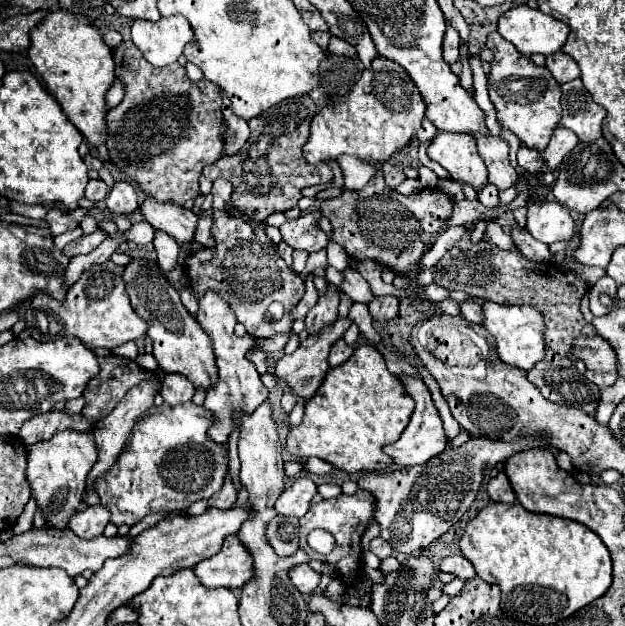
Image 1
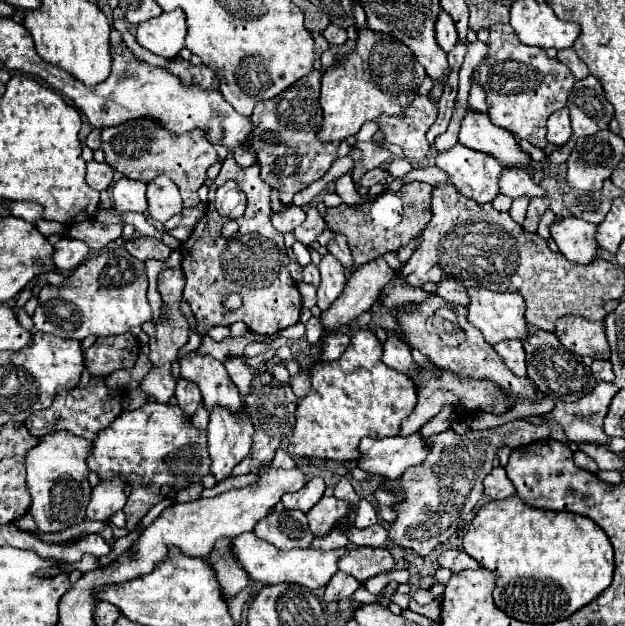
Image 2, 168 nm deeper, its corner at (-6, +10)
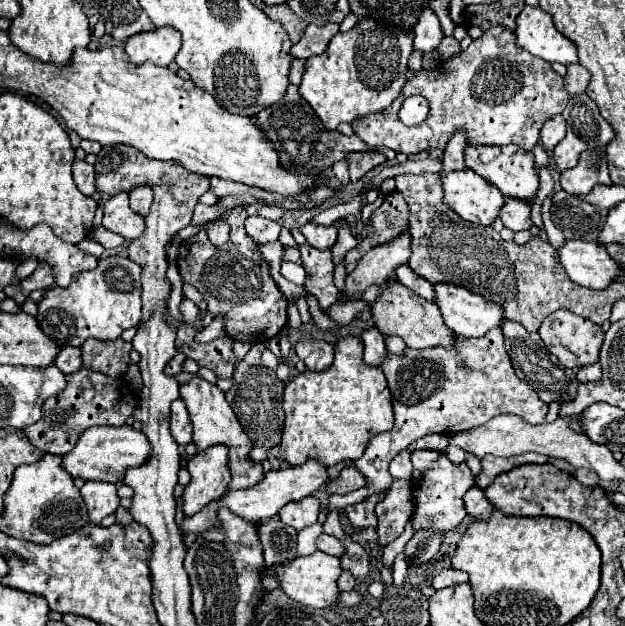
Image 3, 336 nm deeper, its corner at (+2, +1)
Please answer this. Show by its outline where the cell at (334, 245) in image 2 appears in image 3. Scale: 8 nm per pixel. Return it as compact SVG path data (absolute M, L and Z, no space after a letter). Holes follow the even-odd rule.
M315 224L301 226L301 232L307 238L307 242L317 250L331 250L338 236L337 228L333 228L333 226L315 226Z

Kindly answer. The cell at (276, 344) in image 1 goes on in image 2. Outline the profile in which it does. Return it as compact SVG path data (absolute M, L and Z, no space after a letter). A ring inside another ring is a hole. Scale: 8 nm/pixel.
M247 333L247 337L229 337L229 339L223 339L223 341L213 341L211 337L207 337L207 335L203 335L203 339L201 339L201 345L199 345L199 355L203 355L203 353L207 353L207 355L213 355L217 361L227 361L227 359L231 359L231 357L239 357L239 355L243 355L243 349L245 349L245 345L247 343L251 343L251 341L261 341L263 337L259 337L259 335L251 335L251 333Z

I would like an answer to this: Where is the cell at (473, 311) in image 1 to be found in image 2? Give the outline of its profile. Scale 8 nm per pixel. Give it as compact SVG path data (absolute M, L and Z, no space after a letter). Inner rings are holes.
M439 281L437 283L437 291L439 297L443 297L449 303L459 303L459 305L467 305L467 291L463 285L459 285L459 281Z

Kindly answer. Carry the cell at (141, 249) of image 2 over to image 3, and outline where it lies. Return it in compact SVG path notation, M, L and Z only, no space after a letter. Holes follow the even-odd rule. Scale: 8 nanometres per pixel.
M115 146L115 148L101 148L97 154L95 162L95 172L97 172L97 190L105 196L115 196L119 192L131 192L135 186L151 186L155 190L155 200L151 206L149 216L145 218L147 234L143 234L137 240L131 240L127 246L127 258L137 262L143 272L141 272L141 284L143 284L143 316L141 324L147 322L155 312L161 312L163 318L171 318L177 328L177 320L169 314L167 302L171 294L171 282L167 278L167 258L165 258L165 246L171 240L175 232L185 228L191 222L193 208L199 200L201 194L209 190L209 178L203 178L201 174L191 174L189 170L183 170L179 162L163 162L163 160L153 160L147 158L141 150L135 150L133 146Z

